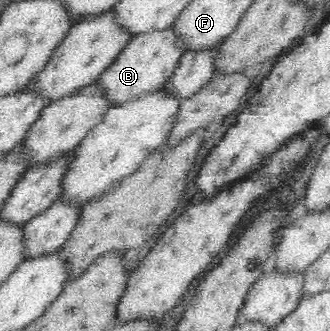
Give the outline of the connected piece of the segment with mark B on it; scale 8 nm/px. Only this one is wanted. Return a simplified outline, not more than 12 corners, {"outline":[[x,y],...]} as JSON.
{"outline":[[170,27],[131,37],[94,80],[115,107],[160,90],[185,52]]}

